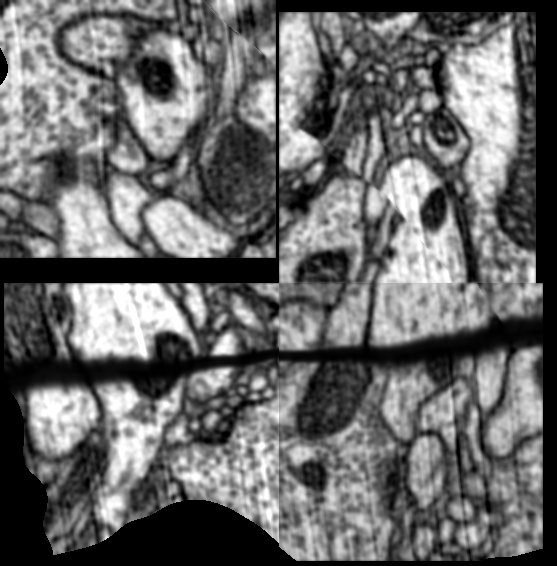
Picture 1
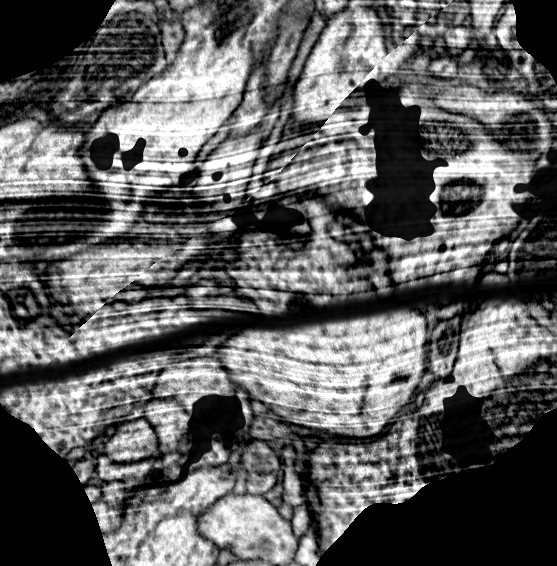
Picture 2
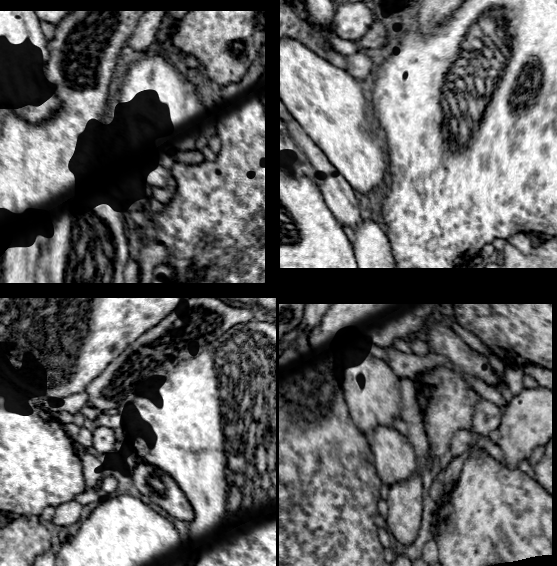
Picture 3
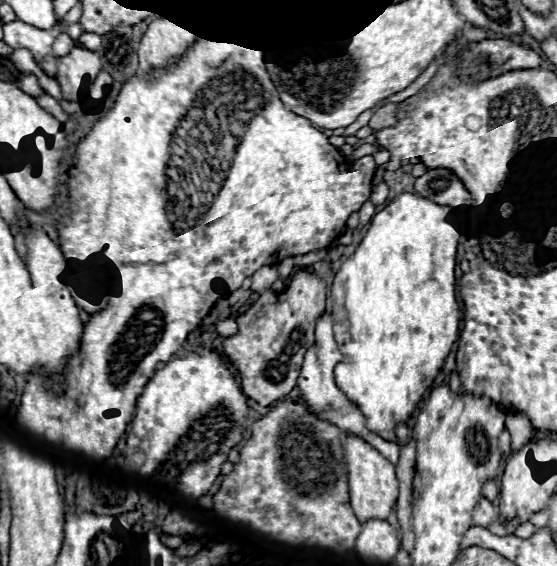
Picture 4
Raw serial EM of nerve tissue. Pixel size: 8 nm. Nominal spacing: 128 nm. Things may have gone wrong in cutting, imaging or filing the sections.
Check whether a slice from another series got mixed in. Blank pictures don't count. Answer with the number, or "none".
none

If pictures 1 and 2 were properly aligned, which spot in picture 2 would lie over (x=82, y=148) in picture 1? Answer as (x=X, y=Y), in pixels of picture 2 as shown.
(x=249, y=64)

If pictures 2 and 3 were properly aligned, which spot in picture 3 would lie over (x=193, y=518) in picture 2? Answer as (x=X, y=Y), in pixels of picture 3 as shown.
(x=492, y=489)

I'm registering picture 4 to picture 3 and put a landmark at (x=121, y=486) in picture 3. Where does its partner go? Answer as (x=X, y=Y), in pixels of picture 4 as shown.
(x=399, y=196)

